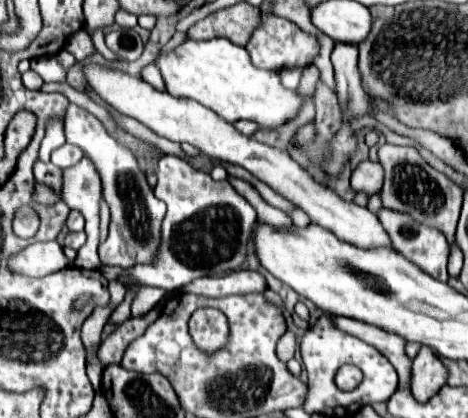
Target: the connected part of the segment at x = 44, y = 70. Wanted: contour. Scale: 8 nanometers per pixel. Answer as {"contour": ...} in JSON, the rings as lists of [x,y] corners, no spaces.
{"contour":[[[48,55],[48,57],[38,57],[30,61],[30,69],[36,71],[46,83],[50,81],[66,81],[66,71],[64,67],[56,61],[56,57]]]}

